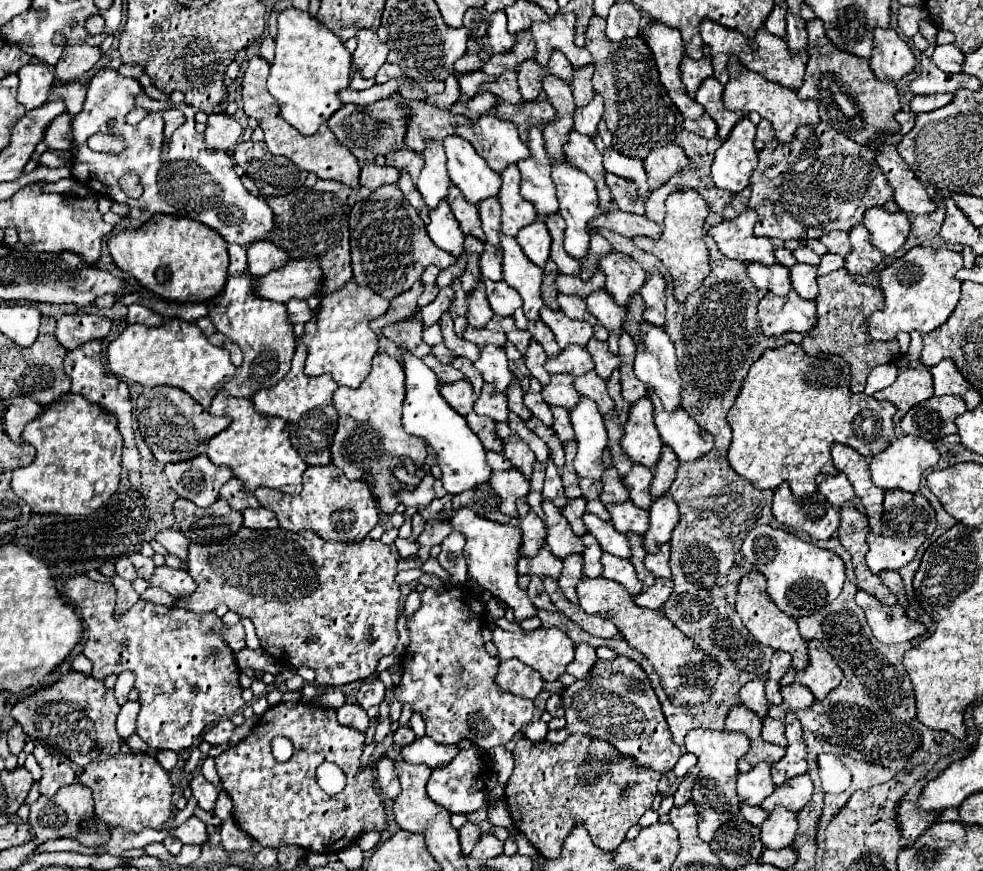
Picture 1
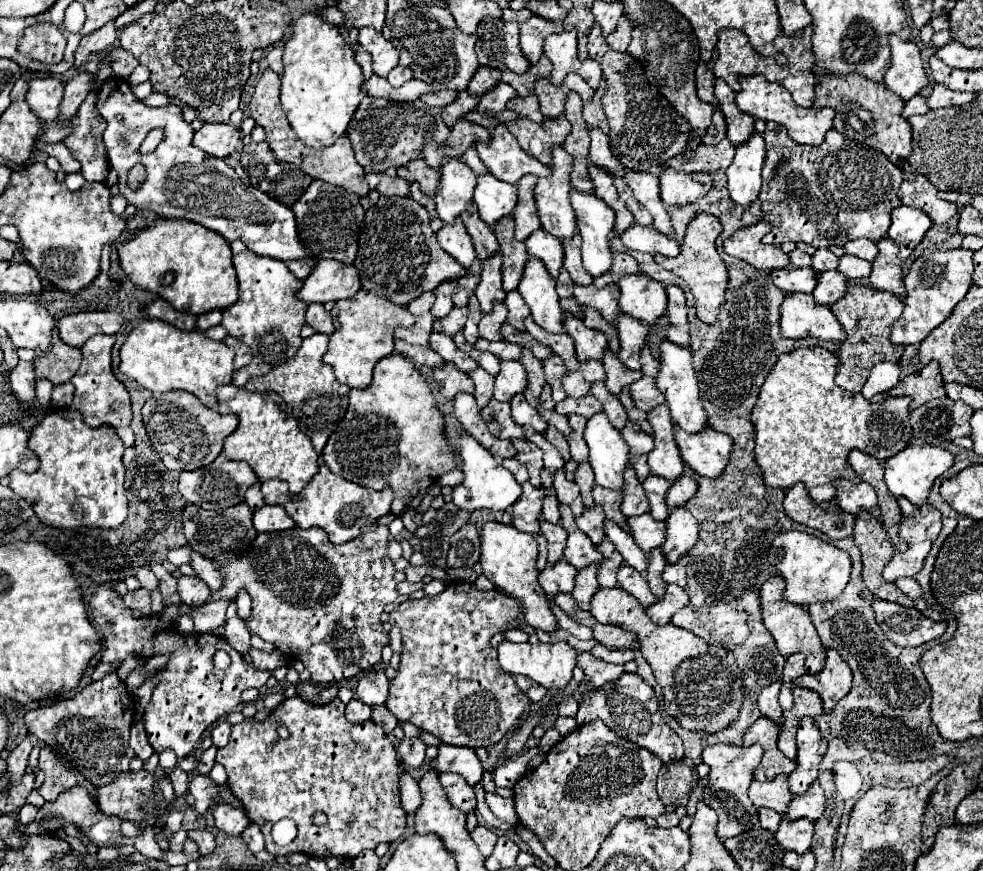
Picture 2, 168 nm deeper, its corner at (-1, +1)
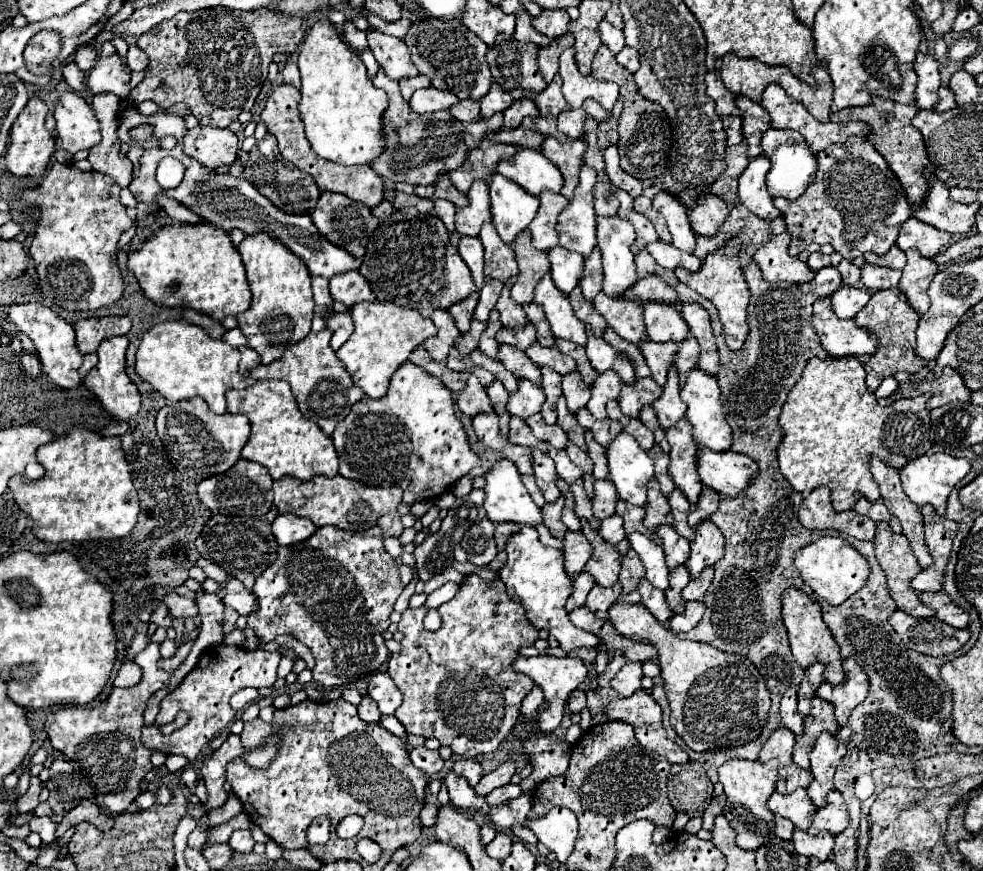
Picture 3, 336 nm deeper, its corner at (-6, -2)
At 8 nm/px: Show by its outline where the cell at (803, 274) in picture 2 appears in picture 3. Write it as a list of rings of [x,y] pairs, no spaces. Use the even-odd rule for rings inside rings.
[[[825,267],[825,269],[815,271],[813,281],[809,281],[805,285],[799,285],[799,287],[809,291],[809,293],[815,293],[819,297],[831,297],[841,285],[843,285],[841,273],[835,267]]]

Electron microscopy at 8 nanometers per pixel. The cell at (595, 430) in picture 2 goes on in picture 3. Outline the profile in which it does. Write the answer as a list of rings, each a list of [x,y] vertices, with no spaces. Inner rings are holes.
[[[619,433],[607,447],[609,479],[615,483],[621,499],[631,505],[647,505],[647,483],[655,477],[653,459],[637,445],[629,433]]]

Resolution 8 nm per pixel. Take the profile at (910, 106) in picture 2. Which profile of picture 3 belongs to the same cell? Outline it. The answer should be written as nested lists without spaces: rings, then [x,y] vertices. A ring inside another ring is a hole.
[[[949,87],[943,89],[943,91],[939,91],[939,103],[937,103],[935,107],[941,109],[941,111],[947,111],[947,109],[957,107],[957,103],[955,103],[955,93],[949,91]]]

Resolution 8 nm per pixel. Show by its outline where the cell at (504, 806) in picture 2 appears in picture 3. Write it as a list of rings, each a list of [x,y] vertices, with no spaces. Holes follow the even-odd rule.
[[[459,759],[453,763],[453,771],[461,777],[465,777],[469,781],[469,785],[477,785],[477,781],[481,779],[481,765],[475,763],[473,759]]]

